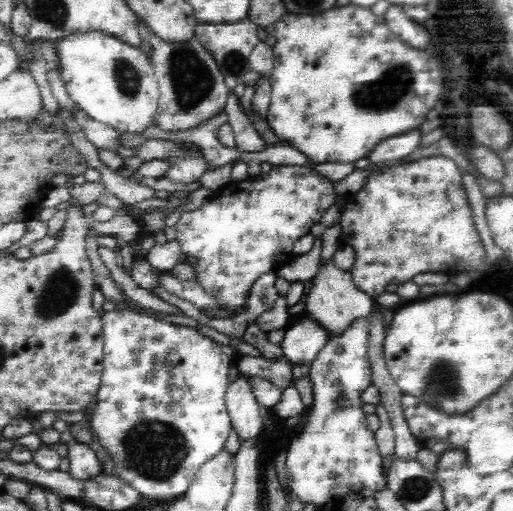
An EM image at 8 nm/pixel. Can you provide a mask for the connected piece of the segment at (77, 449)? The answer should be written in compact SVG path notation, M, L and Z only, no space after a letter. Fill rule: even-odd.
M75 443L72 447L69 447L68 458L71 463L68 470L69 475L76 480L87 481L104 475L97 454L88 444Z

